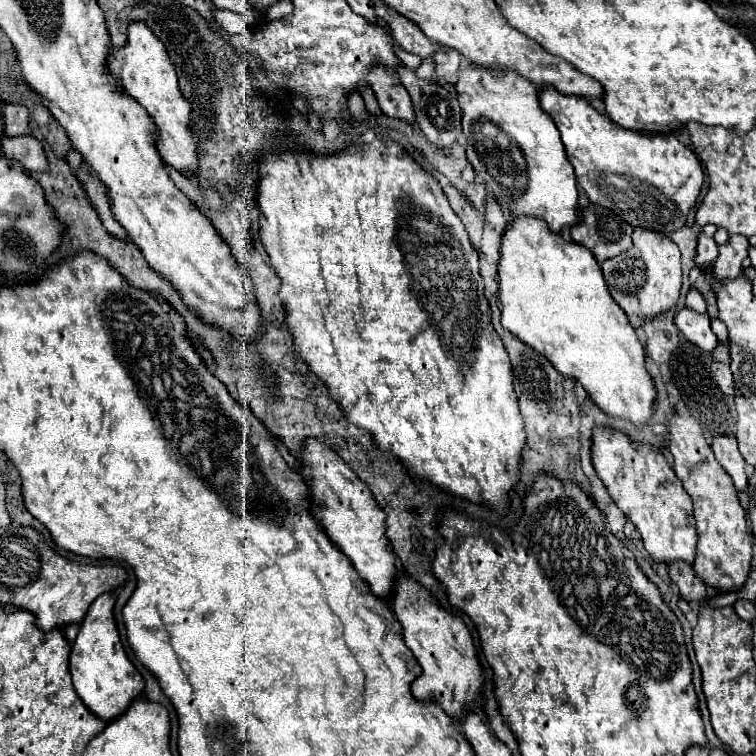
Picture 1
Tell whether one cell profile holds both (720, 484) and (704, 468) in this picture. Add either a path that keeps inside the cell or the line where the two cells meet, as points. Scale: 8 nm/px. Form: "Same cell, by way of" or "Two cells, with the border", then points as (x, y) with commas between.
Same cell, by way of (722, 481)

